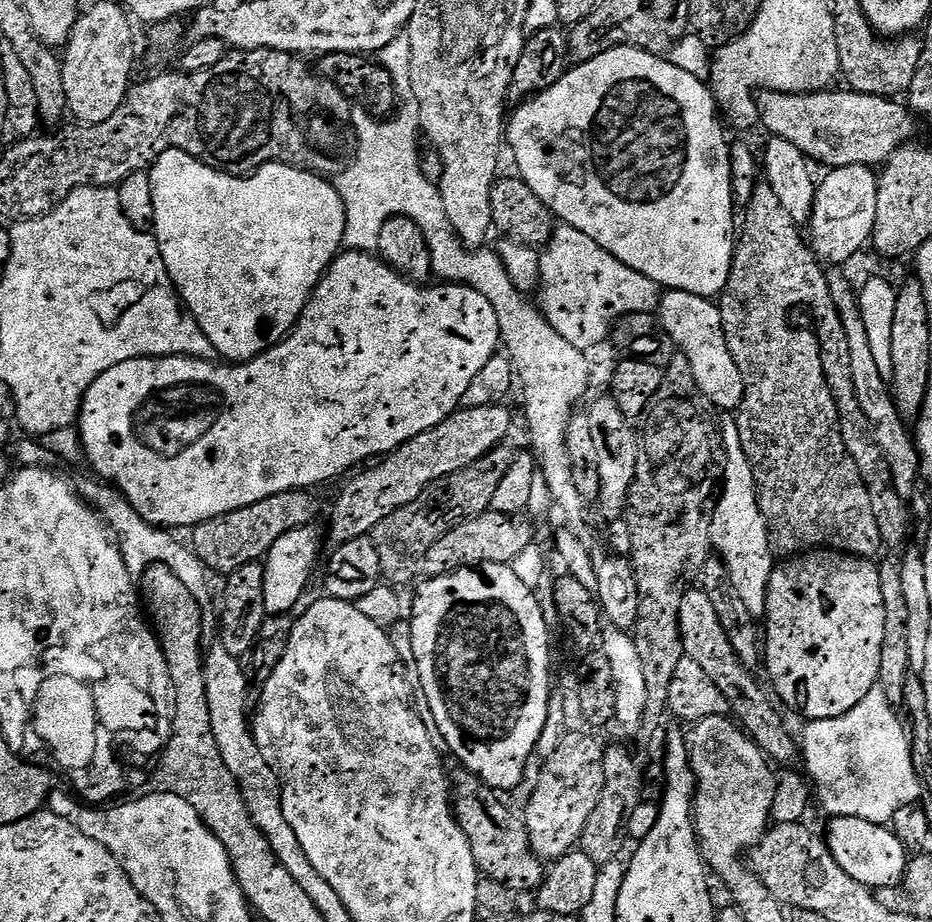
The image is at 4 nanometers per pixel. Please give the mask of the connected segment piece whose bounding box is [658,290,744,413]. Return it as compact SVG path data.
M668 290L661 295L658 319L676 345L679 355L688 359L688 368L692 371L691 383L698 389L699 395L713 409L725 408L735 413L744 401L744 383L726 342L719 303L713 302L708 296Z

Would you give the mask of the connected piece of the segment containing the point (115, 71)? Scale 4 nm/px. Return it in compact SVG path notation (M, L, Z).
M113 1L102 2L77 17L61 61L66 108L75 121L101 124L112 117L125 100L134 66L134 36L130 22L129 13Z

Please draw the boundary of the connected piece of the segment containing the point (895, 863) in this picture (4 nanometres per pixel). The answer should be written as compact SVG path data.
M837 816L831 823L826 834L827 846L837 860L838 866L850 878L872 890L899 885L903 881L904 874L908 871L910 852L905 841L896 837L891 827L849 816Z

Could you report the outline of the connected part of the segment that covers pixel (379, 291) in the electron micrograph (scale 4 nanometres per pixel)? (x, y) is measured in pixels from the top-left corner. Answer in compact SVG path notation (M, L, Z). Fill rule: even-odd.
M344 250L333 260L320 279L320 285L313 290L312 299L300 316L300 323L292 327L281 344L268 348L262 355L243 362L213 362L193 356L139 356L137 360L121 362L106 370L89 386L80 407L78 429L83 455L92 463L91 471L105 481L113 482L147 524L163 530L191 530L210 518L242 510L242 506L254 506L254 502L262 502L262 498L270 498L274 494L316 490L319 484L336 480L343 472L351 473L357 466L373 458L383 458L407 440L413 440L418 434L438 426L461 404L466 408L500 404L503 396L513 391L513 384L511 362L504 354L492 356L496 348L498 333L494 310L478 290L463 283L413 284L375 255Z

